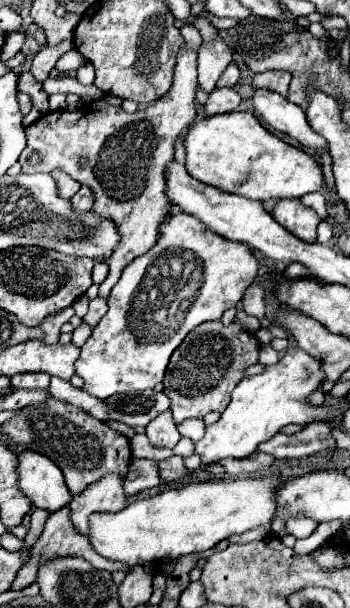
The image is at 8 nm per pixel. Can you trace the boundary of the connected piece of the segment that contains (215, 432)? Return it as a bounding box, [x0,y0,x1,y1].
[195,348,329,464]

